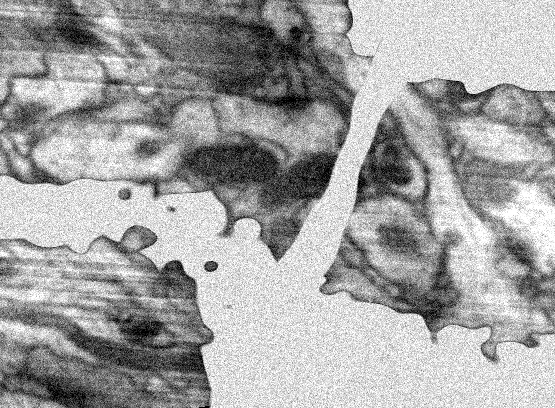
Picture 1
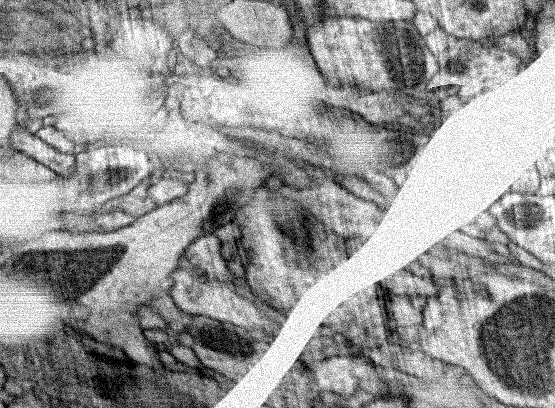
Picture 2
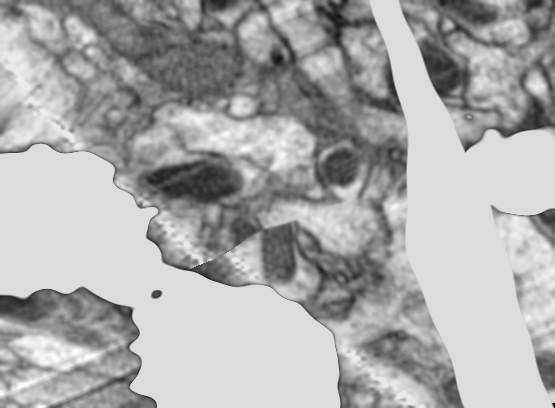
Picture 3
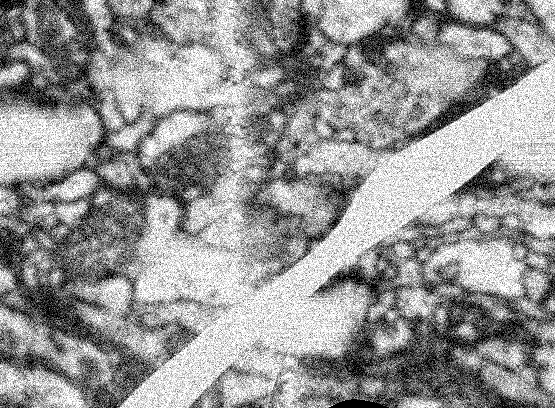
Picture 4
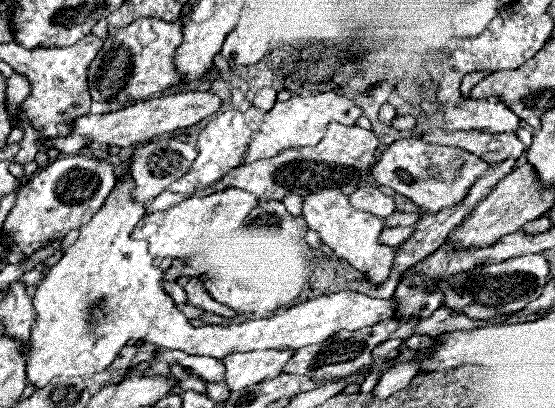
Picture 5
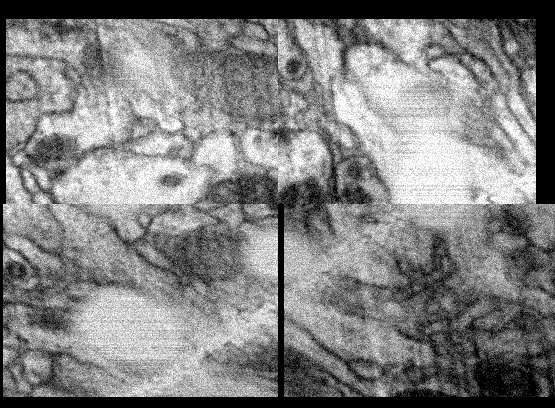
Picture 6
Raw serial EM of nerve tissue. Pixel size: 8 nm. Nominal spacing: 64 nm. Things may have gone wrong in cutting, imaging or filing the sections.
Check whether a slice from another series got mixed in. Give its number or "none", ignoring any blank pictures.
4

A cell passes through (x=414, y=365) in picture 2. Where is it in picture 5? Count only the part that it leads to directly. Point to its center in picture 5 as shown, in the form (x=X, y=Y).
(x=128, y=357)

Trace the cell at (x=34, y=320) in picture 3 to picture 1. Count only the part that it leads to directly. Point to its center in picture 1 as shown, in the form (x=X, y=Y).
(x=3, y=266)

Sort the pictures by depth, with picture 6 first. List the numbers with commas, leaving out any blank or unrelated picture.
6, 1, 3, 5, 2

